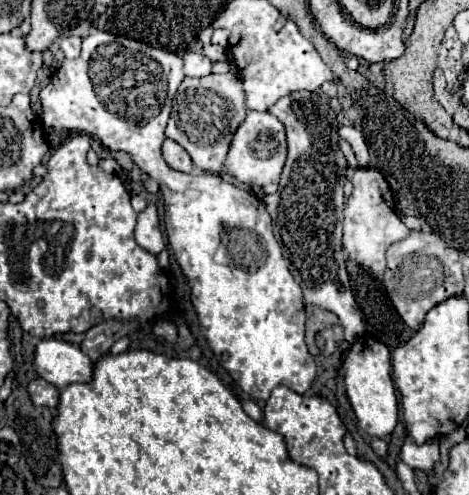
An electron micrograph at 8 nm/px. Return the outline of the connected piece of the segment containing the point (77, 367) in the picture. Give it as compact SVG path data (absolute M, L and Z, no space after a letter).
M43 340L35 350L35 372L59 390L75 382L93 380L93 360L77 344L63 340Z

